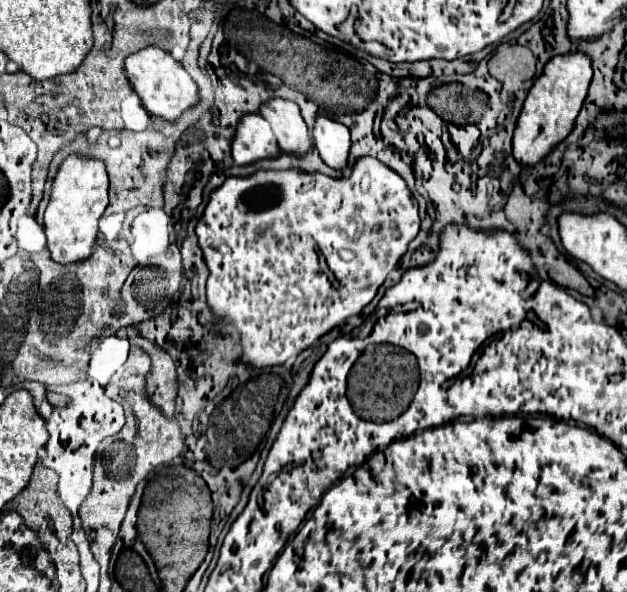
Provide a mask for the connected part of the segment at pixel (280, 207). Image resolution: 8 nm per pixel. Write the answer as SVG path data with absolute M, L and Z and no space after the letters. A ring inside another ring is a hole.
M358 158L356 164L352 166L350 176L348 178L338 178L338 180L334 180L330 176L324 176L320 172L304 174L304 172L298 172L298 170L286 170L286 172L258 170L256 174L246 176L246 178L228 178L218 190L212 192L210 202L206 206L206 212L200 218L200 222L196 224L196 234L200 238L200 248L204 252L204 260L210 268L210 278L208 278L208 284L206 284L208 304L210 304L212 312L216 314L216 318L220 318L228 324L234 324L234 328L240 332L240 348L242 348L240 362L250 364L250 366L260 366L260 368L284 364L290 358L294 360L304 348L314 344L320 336L330 332L334 326L344 322L348 316L360 314L362 308L372 302L372 298L376 296L378 288L382 286L382 282L386 280L390 270L404 256L410 240L416 238L416 234L420 230L420 224L418 224L420 220L418 218L420 218L418 216L418 202L414 200L406 182L394 170L390 170L388 166L384 166L376 158ZM318 250L324 256L326 268L330 270L330 274L334 278L326 276L326 272L322 270L322 266L318 262Z

